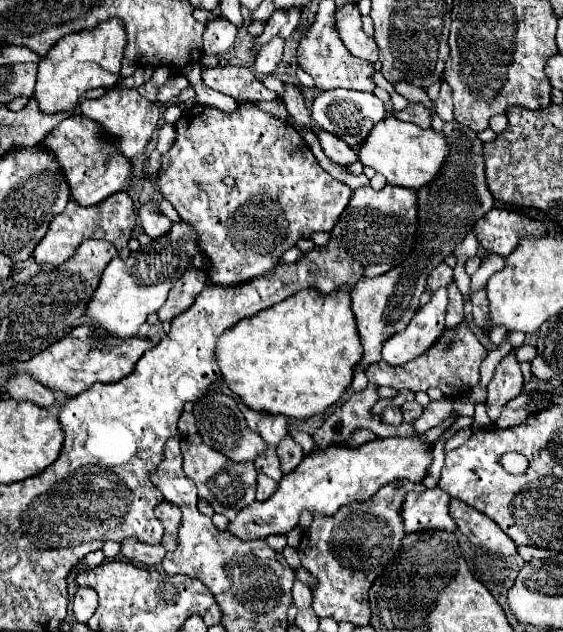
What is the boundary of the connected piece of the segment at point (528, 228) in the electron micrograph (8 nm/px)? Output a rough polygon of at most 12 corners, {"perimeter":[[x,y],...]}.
{"perimeter":[[492,208],[474,234],[488,252],[508,256],[520,238],[546,226],[522,212]]}

